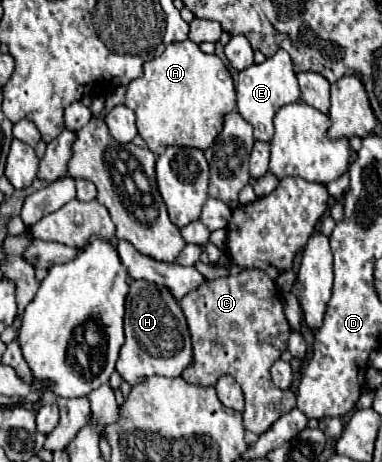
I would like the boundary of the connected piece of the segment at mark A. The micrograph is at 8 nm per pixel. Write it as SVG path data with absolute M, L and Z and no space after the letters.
M185 39L169 43L159 57L143 63L143 77L133 79L125 105L137 115L137 129L147 147L161 155L169 145L207 149L221 133L225 113L235 109L235 87L229 69L217 55L207 55Z

